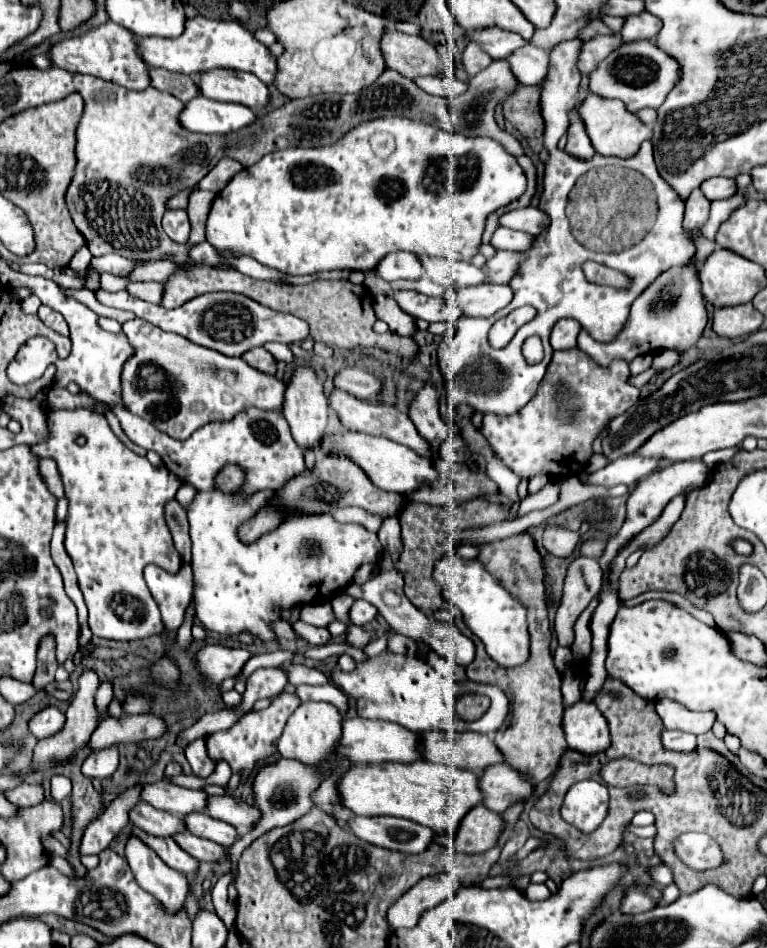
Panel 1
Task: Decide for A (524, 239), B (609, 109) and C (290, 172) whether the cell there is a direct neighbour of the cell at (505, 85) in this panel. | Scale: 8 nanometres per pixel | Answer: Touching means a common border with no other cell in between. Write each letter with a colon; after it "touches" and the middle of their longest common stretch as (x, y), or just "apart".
A: apart
B: apart
C: touches (489, 137)

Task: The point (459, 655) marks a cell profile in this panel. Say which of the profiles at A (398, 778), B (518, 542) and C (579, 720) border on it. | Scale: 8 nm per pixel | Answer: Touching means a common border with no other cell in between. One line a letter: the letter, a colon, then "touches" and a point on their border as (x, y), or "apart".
A: apart
B: touches (474, 653)
C: apart

